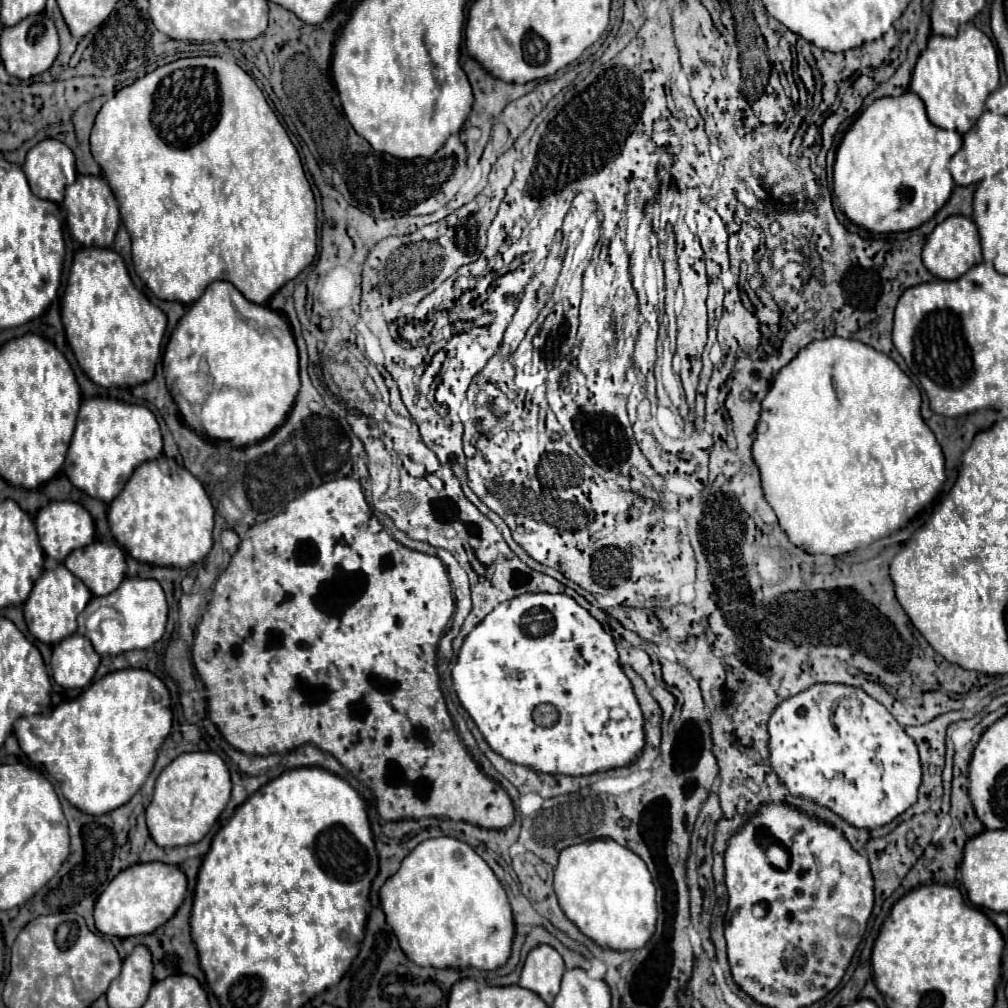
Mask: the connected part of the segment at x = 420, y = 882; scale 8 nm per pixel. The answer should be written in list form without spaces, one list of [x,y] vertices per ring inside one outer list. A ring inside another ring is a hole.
[[[437,837],[417,845],[379,895],[401,949],[417,965],[497,969],[511,955],[515,923],[507,893],[491,867],[459,839]]]

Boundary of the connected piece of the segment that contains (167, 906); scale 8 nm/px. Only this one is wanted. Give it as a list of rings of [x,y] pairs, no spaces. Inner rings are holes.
[[[159,861],[137,863],[119,873],[95,905],[95,925],[103,935],[117,935],[121,939],[131,935],[153,933],[165,921],[169,921],[185,899],[187,877],[179,865],[167,865]]]

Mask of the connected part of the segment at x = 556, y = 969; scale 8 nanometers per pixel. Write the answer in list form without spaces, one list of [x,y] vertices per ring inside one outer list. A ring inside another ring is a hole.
[[[541,943],[529,951],[521,971],[519,985],[535,991],[547,1005],[551,1005],[553,997],[559,993],[563,971],[563,957],[551,945]]]

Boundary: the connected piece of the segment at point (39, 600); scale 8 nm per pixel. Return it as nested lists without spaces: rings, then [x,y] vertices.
[[[59,563],[55,569],[43,571],[43,575],[37,579],[37,585],[33,585],[33,591],[29,593],[29,601],[23,605],[29,633],[49,645],[55,645],[67,635],[73,635],[77,631],[77,615],[85,609],[89,599],[91,591],[87,585],[69,569],[65,569],[63,563]]]

